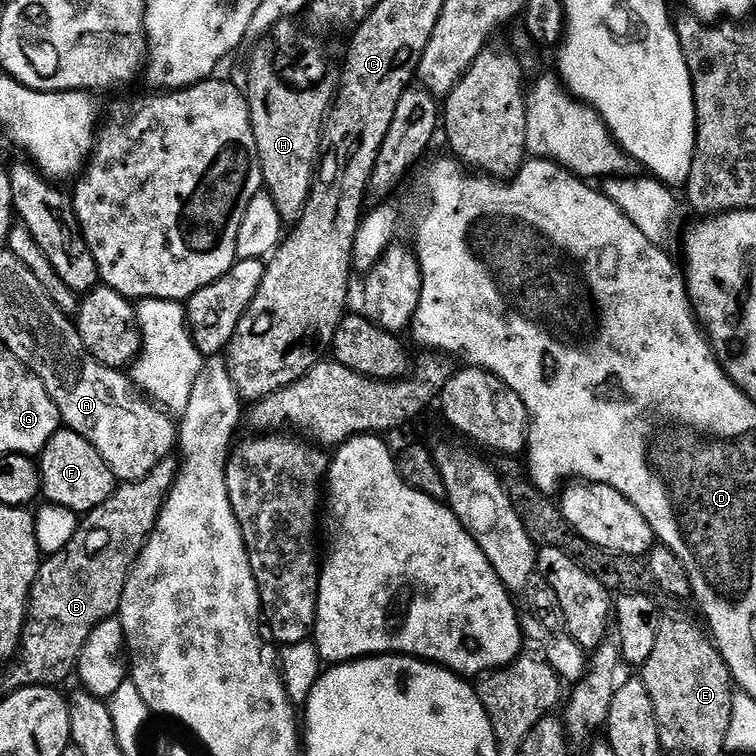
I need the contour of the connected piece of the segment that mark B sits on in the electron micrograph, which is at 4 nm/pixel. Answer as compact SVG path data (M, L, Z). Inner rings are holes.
M173 457L163 459L153 468L151 473L141 480L119 485L113 494L103 504L87 513L79 523L78 530L66 548L49 555L40 565L38 575L29 592L29 617L36 622L40 631L36 634L37 646L25 645L22 650L24 658L11 663L3 680L2 686L6 692L43 683L48 674L57 670L62 674L66 666L79 659L80 652L89 638L89 634L106 619L111 619L119 613L121 596L125 584L144 546L144 541L152 532L156 520L164 507L165 498L179 475L179 463ZM28 668L36 668L36 676L20 676L20 672L28 672Z

